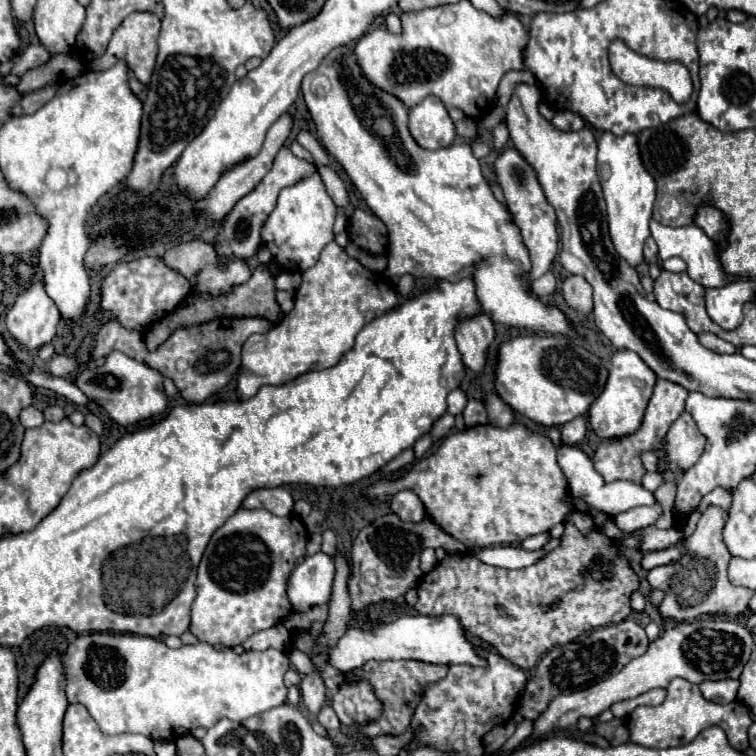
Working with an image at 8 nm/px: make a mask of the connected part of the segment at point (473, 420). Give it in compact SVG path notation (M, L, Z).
M469 400L465 410L465 426L477 426L477 424L487 424L487 414L485 414L485 404L481 400Z

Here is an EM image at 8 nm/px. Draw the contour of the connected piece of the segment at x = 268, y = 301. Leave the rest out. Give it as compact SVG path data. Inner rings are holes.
M259 264L255 270L253 270L253 276L249 282L245 284L239 284L235 286L231 292L227 294L221 294L217 298L211 298L207 294L199 294L199 296L191 296L183 306L179 306L175 312L167 314L163 320L155 322L151 326L151 330L145 334L145 344L147 344L147 350L155 350L171 332L175 332L177 328L185 328L185 326L195 326L195 324L205 324L205 322L211 322L211 320L217 320L217 318L253 318L253 316L259 316L259 318L265 318L269 322L279 322L283 312L279 308L279 304L275 302L275 284L273 284L273 274L269 270L269 266L263 266Z

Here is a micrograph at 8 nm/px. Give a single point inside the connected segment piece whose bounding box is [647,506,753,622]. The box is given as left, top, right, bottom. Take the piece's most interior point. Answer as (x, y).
(696, 584)

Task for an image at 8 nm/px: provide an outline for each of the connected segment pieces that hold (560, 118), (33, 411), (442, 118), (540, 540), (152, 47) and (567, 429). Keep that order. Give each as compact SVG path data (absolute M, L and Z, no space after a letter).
M557 110L551 118L551 124L555 130L561 130L561 132L571 132L571 130L579 130L585 126L585 120L571 112L571 110Z
M29 406L29 408L25 408L23 412L21 412L21 424L25 426L25 428L39 428L43 422L45 422L45 418L43 418L43 412L41 410L37 410L35 406Z
M427 96L409 110L409 132L425 150L451 146L455 140L455 126L437 96Z
M539 534L539 536L529 536L527 540L521 542L523 550L541 550L547 544L547 534Z
M133 12L131 16L127 16L119 28L113 32L113 38L109 42L107 52L89 64L91 70L107 70L111 68L115 62L125 60L127 66L135 72L135 76L147 84L155 66L155 58L157 58L157 36L159 36L159 28L161 28L161 20L153 14L153 12Z
M577 416L575 420L571 420L571 422L561 426L561 434L563 434L561 440L563 440L563 444L573 446L573 444L579 444L583 440L585 432L587 432L587 418L585 416Z

